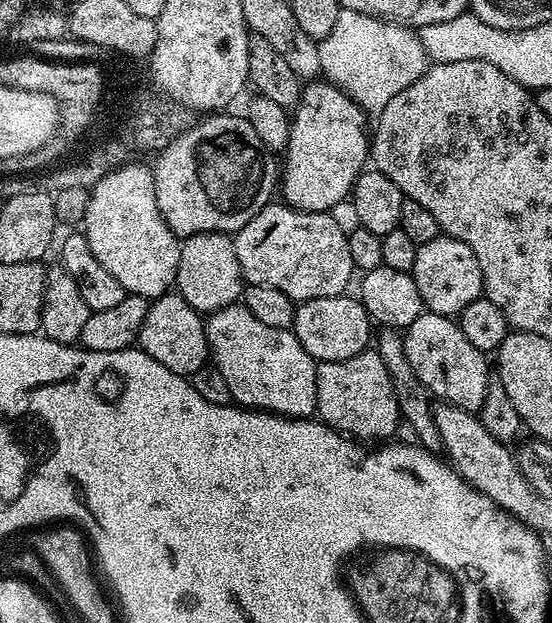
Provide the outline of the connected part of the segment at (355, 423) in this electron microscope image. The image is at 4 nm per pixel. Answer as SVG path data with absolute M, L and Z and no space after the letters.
M368 349L345 361L319 363L315 372L317 373L315 410L318 418L328 427L356 441L364 441L363 439L387 441L394 436L391 434L401 427L401 416L393 381L378 351Z

